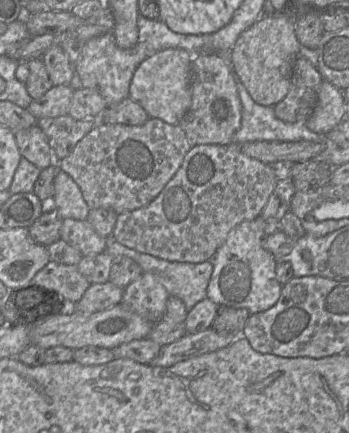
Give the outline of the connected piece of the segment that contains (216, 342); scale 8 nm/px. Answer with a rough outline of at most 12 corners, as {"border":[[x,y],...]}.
{"border":[[213,328],[161,347],[149,364],[170,367],[237,338]]}

